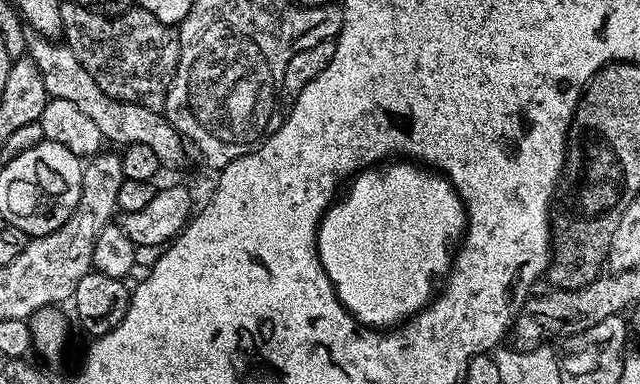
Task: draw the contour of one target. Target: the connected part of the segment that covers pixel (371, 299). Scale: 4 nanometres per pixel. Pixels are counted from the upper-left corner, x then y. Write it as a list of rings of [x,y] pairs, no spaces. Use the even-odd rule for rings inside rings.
[[[386,163],[381,167],[371,167],[357,174],[349,182],[349,185],[350,190],[346,194],[343,192],[331,204],[318,225],[318,258],[332,283],[332,287],[336,291],[336,295],[340,299],[340,303],[354,316],[355,321],[363,327],[385,331],[391,327],[401,325],[403,321],[411,320],[414,314],[419,313],[424,306],[430,304],[435,296],[436,286],[450,272],[452,254],[455,252],[456,246],[461,242],[463,233],[466,232],[466,208],[462,206],[462,200],[454,190],[454,186],[441,173],[429,167],[423,167],[418,163]]]

